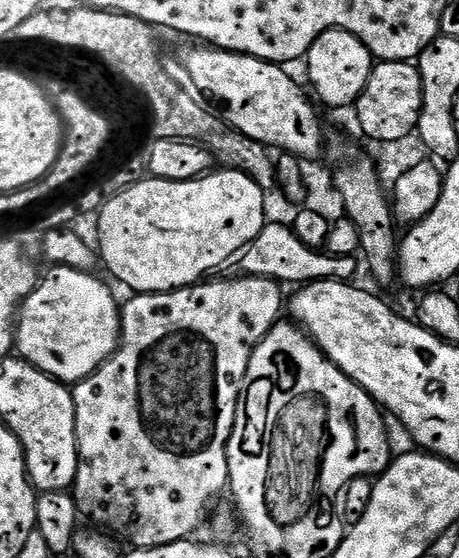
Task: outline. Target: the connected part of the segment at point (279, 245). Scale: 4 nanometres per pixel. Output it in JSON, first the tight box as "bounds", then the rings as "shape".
{"bounds":[239,223,359,283],"shape":[[[272,223],[265,224],[262,232],[245,247],[239,261],[239,272],[243,276],[265,277],[281,283],[287,283],[287,281],[311,283],[323,280],[349,282],[354,279],[352,277],[355,275],[359,263],[356,257],[336,257],[318,249],[306,247],[306,243],[302,243],[302,239],[298,239],[298,235],[293,233],[287,224],[272,225]]]}

